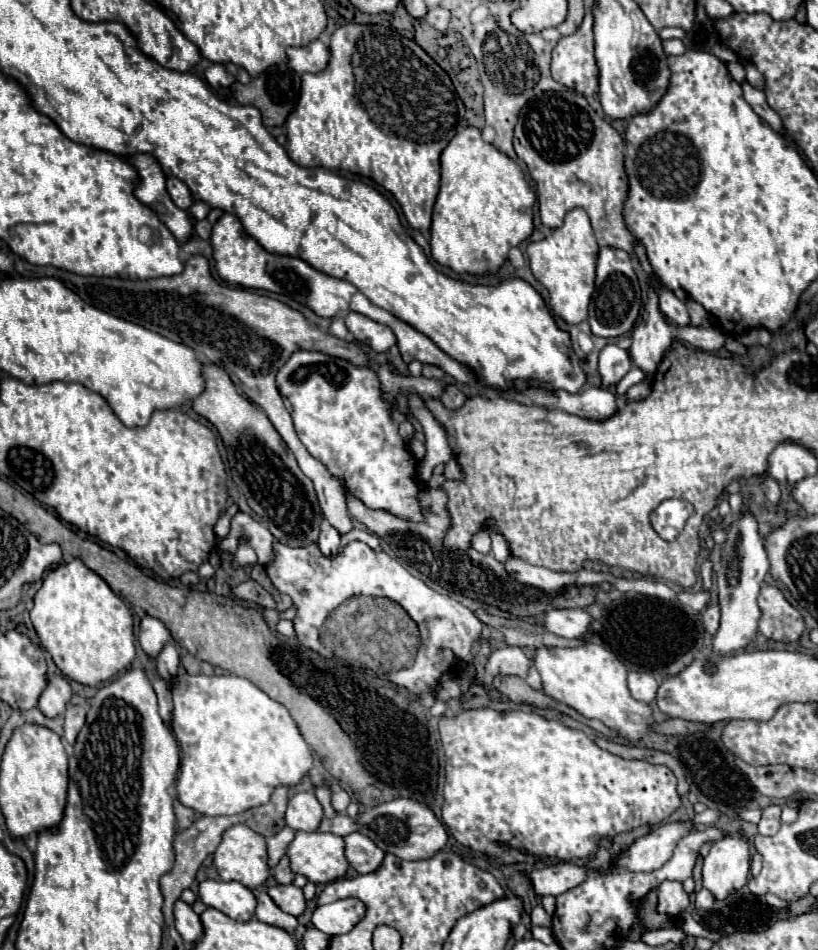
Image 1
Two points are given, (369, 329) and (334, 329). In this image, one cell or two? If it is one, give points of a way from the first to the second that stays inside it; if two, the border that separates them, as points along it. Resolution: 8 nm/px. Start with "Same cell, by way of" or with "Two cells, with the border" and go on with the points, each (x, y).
Two cells, with the border (343, 317), (345, 320), (345, 324), (349, 329), (349, 332), (351, 332), (351, 334), (354, 337), (354, 341)

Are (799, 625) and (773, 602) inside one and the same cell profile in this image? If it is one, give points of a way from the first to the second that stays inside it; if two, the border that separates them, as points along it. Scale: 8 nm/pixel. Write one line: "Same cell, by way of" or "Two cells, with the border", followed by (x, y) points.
Same cell, by way of (785, 619)

